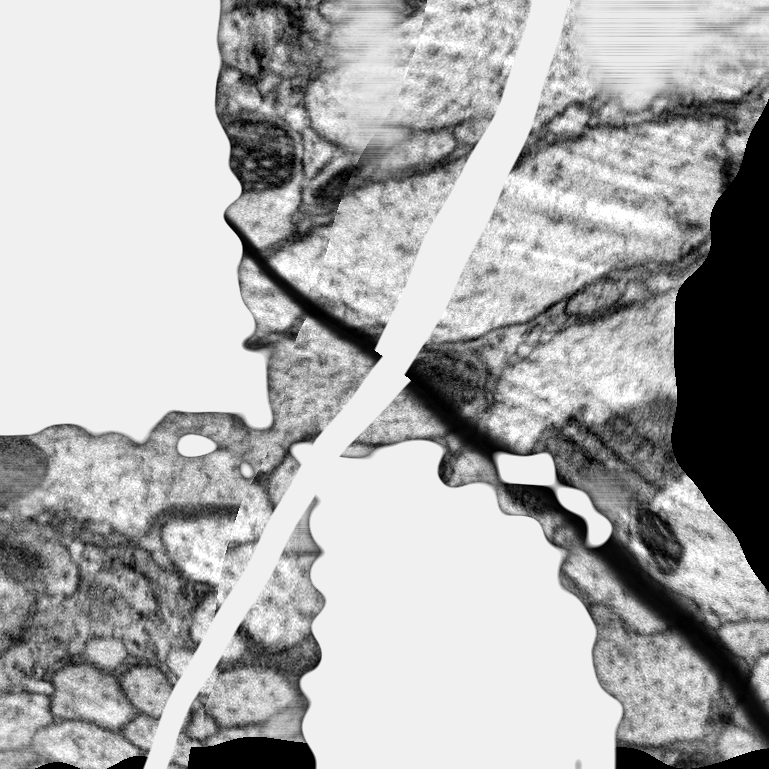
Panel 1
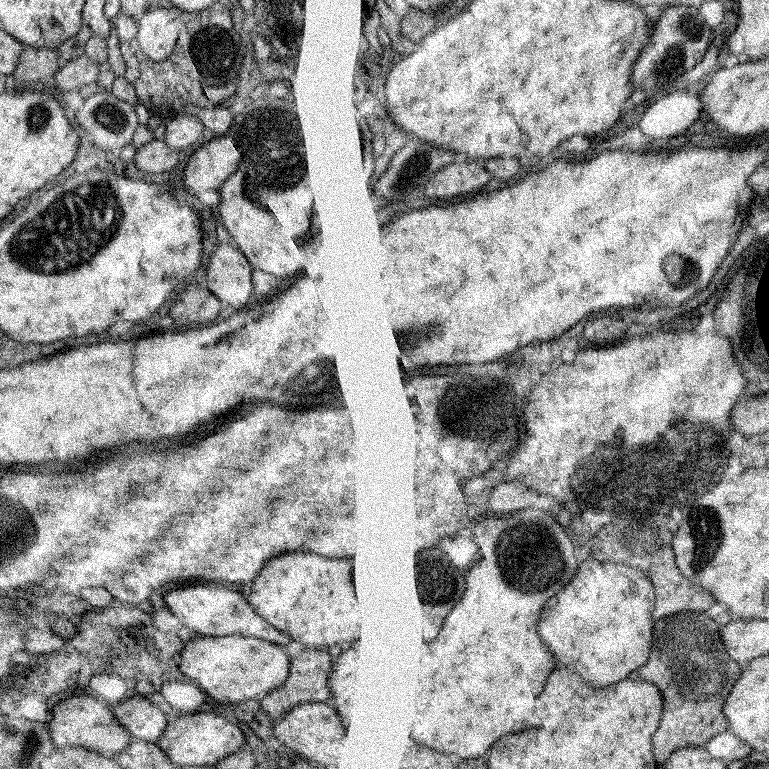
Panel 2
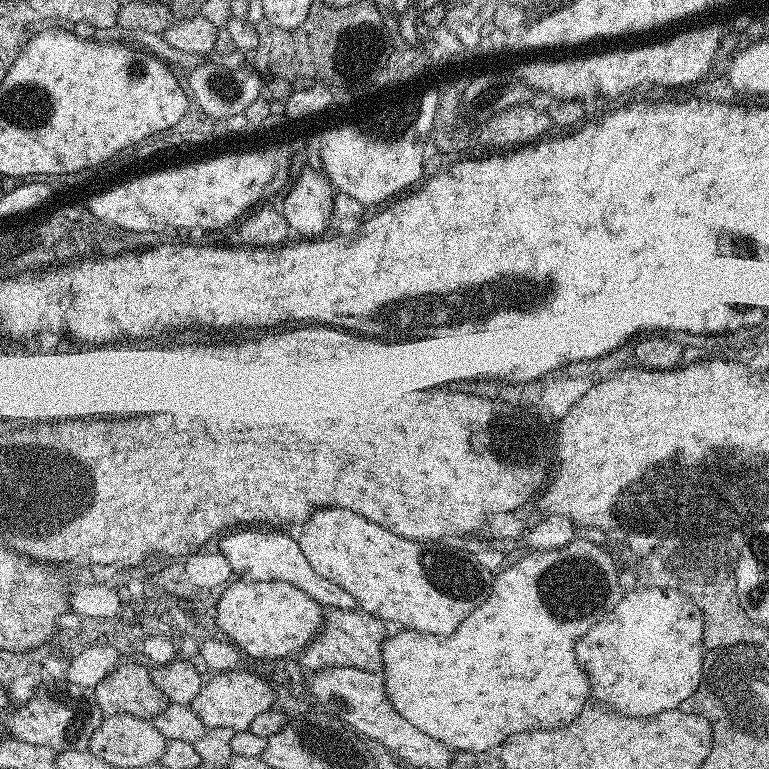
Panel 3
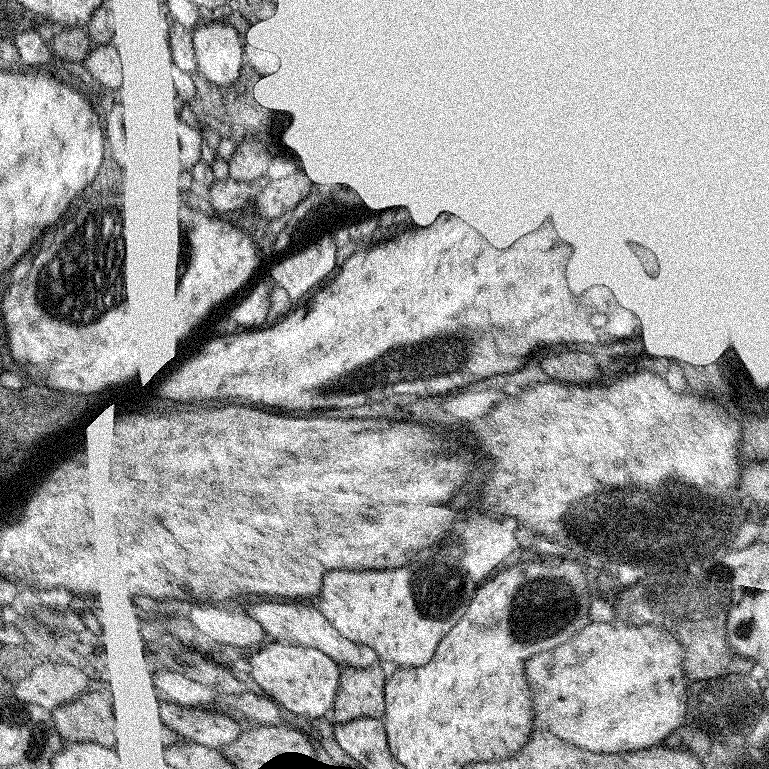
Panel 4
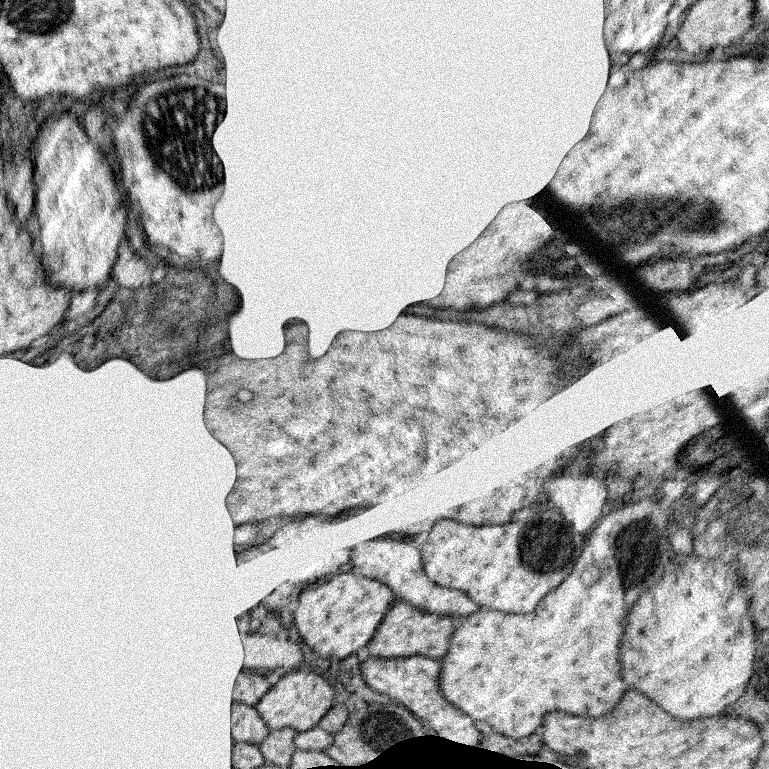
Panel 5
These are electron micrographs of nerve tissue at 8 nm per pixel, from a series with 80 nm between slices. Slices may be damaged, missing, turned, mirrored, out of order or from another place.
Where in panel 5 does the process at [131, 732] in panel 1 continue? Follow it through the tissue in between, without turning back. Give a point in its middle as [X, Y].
[245, 725]

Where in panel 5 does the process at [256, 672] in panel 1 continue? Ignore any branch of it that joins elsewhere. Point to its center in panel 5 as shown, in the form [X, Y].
[298, 700]

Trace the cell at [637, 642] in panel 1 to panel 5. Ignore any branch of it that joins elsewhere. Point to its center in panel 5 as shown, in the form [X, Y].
[693, 767]

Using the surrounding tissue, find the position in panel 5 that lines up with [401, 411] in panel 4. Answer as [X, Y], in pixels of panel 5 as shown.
[550, 313]

